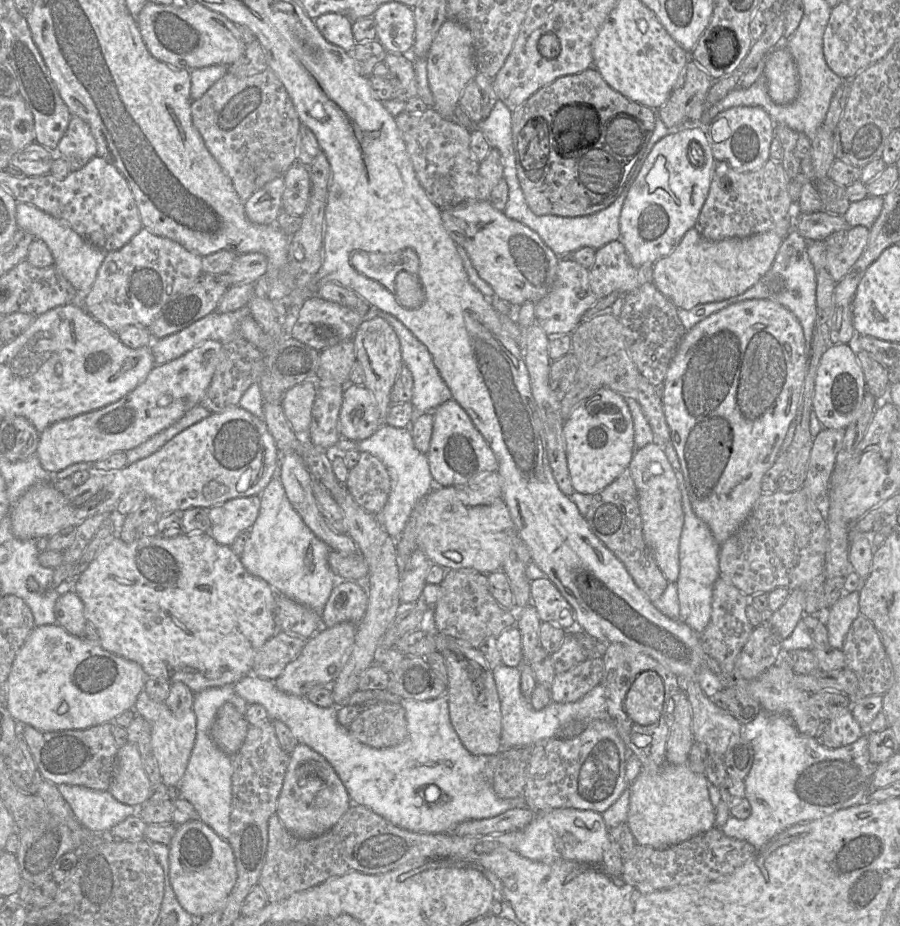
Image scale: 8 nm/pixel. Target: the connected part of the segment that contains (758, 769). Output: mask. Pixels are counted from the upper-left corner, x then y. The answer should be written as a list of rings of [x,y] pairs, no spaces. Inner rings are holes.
[[[761,709],[752,721],[743,725],[743,736],[754,747],[753,764],[744,779],[745,797],[751,805],[751,814],[746,819],[738,819],[730,815],[721,827],[724,834],[731,838],[745,840],[758,850],[777,834],[795,824],[823,818],[837,810],[862,803],[862,800],[873,791],[871,781],[879,765],[870,760],[868,733],[871,732],[865,731],[857,741],[849,745],[828,748],[820,744],[815,736],[800,733],[789,716]]]

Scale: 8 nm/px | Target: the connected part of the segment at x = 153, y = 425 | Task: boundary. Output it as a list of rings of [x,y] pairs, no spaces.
[[[205,341],[177,359],[154,366],[139,386],[117,402],[50,425],[40,434],[36,452],[41,466],[50,473],[58,473],[75,463],[96,462],[116,451],[132,450],[155,434],[170,427],[189,410],[201,403],[219,362],[221,349],[222,343],[219,341]]]

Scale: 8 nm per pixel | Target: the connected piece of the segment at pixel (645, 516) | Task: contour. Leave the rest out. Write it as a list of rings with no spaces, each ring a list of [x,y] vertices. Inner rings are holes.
[[[656,442],[636,450],[628,469],[638,491],[645,543],[665,578],[676,583],[680,570],[679,544],[684,525],[684,512],[674,470],[663,447]]]

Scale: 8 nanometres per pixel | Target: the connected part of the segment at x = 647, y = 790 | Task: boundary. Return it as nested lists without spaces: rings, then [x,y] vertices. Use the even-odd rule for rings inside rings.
[[[664,762],[657,771],[644,771],[629,785],[630,803],[627,823],[638,844],[665,849],[679,844],[715,827],[715,808],[711,803],[708,780],[705,774],[697,774],[688,763],[674,765]]]

